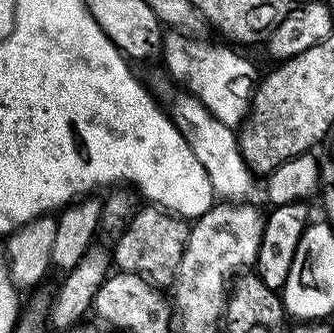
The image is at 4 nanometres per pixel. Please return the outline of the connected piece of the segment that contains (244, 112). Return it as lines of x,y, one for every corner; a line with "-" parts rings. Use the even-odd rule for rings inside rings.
182,35
167,36
164,41
165,68
173,77
175,85
179,85
193,101
200,103
200,107
204,107
204,111
208,111
208,115
212,115
212,119
220,123
220,127
224,127
229,133
241,134
249,125
252,112
252,93
242,86
245,67
240,62
217,53
210,45
194,43
178,36

